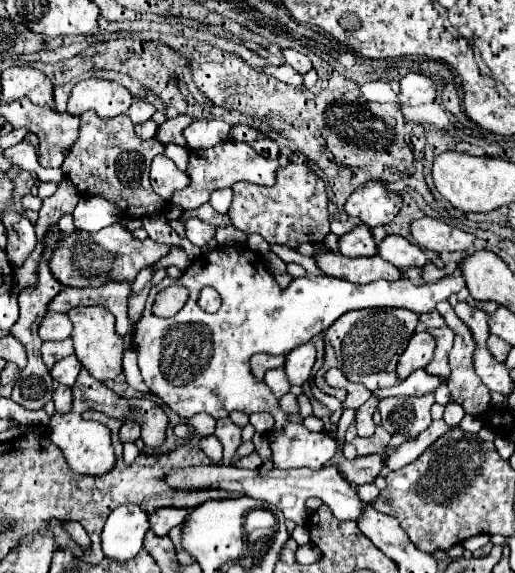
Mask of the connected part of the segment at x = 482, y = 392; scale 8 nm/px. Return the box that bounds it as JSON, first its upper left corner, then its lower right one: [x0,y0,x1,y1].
[437,301,490,417]

